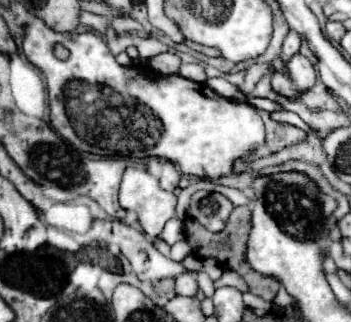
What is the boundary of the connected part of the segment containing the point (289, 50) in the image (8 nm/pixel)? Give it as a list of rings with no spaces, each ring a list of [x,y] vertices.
[[[294,29],[286,35],[284,45],[282,45],[282,53],[284,53],[284,57],[286,57],[286,59],[288,59],[288,57],[292,57],[294,53],[298,53],[298,51],[300,51],[300,41],[302,41],[302,37],[300,37]]]

